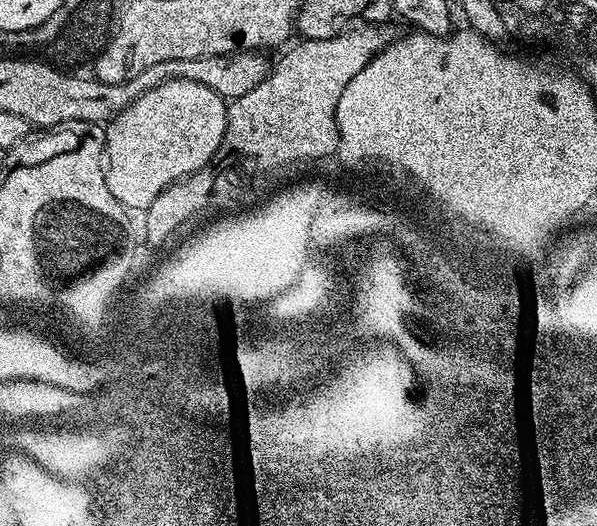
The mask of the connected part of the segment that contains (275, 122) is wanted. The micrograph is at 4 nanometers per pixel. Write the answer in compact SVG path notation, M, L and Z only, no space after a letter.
M357 24L347 31L339 33L330 39L301 40L280 62L271 66L270 72L254 91L234 99L228 105L228 122L224 132L224 141L220 144L224 153L241 153L262 151L271 152L278 147L308 147L312 145L310 155L313 160L320 161L331 147L336 145L336 129L330 118L335 101L342 99L342 91L346 91L346 83L366 67L366 63L373 61L379 53L384 52L393 41L397 40L398 33L392 30L391 24L365 25Z

